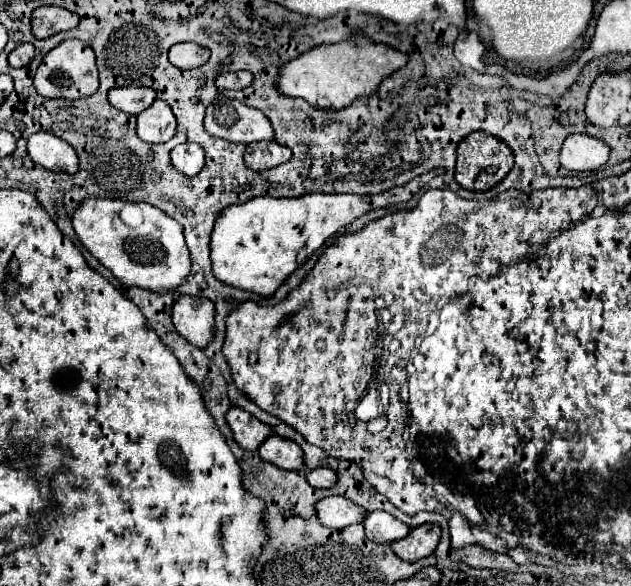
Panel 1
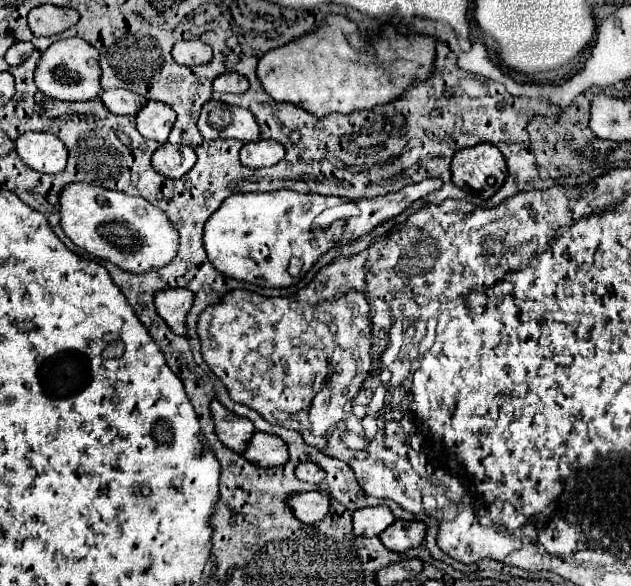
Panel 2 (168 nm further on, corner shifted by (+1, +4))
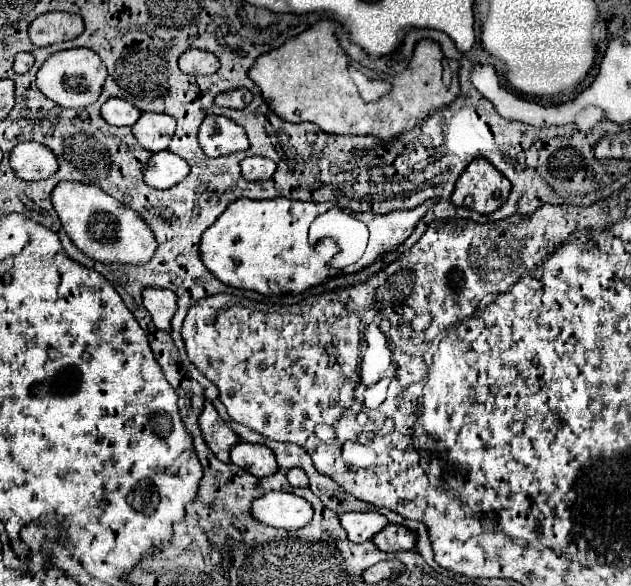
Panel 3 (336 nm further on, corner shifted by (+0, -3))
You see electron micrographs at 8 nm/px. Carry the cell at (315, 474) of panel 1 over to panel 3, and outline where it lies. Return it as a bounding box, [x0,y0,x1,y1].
[287,468,309,488]

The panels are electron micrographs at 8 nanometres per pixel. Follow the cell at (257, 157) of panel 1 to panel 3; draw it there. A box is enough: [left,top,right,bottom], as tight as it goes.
[241,156,277,180]

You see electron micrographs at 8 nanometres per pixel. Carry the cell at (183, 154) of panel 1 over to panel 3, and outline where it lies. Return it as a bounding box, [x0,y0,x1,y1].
[143,150,189,188]

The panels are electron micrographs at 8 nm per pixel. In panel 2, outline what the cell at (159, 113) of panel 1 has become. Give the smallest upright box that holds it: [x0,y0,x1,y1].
[136,101,176,143]

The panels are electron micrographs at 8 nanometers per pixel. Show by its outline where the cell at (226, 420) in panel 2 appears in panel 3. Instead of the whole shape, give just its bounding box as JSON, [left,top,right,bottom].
[199,402,241,462]

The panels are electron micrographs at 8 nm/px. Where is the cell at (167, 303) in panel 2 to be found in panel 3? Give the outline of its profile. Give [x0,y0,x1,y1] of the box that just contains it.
[143,288,177,332]

